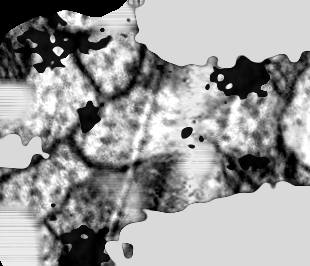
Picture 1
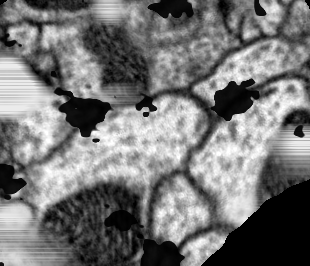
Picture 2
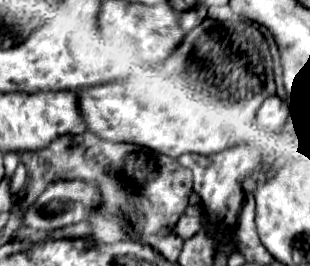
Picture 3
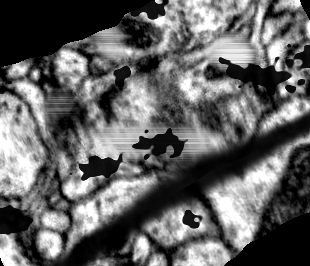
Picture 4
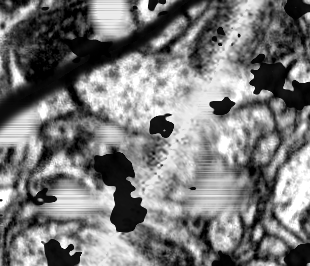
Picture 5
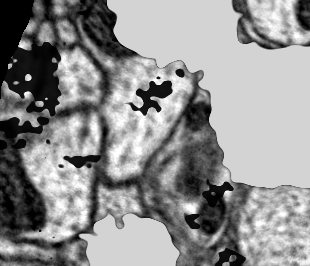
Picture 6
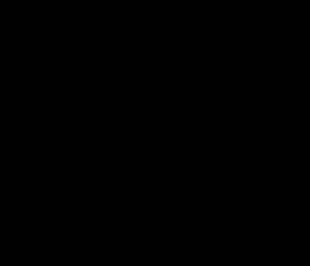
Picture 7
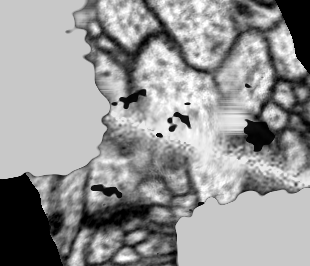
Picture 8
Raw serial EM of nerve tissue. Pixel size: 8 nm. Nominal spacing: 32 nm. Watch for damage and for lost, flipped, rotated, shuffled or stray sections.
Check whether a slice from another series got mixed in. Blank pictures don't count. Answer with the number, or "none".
none

